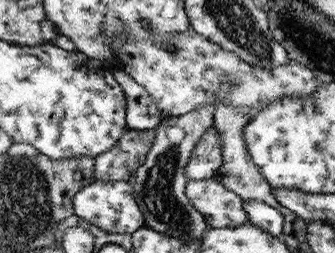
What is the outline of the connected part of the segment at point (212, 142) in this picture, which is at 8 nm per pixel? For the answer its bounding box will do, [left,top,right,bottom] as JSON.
[184,126,223,179]

